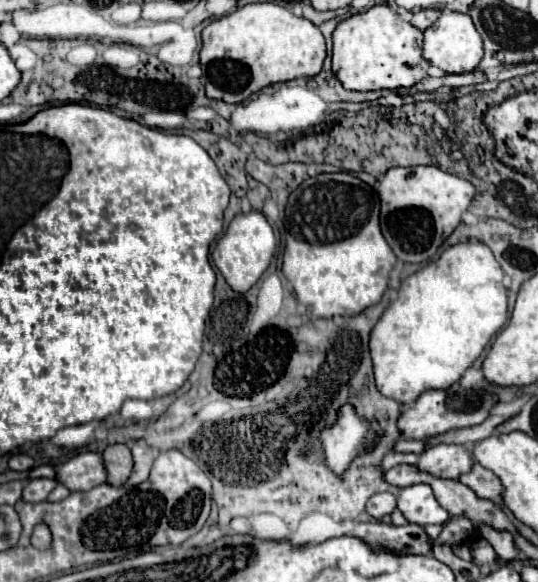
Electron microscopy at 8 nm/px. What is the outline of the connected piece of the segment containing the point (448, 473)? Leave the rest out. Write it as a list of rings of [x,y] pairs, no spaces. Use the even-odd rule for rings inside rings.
[[[436,445],[420,455],[416,467],[440,479],[458,479],[470,471],[472,453],[464,445]]]

